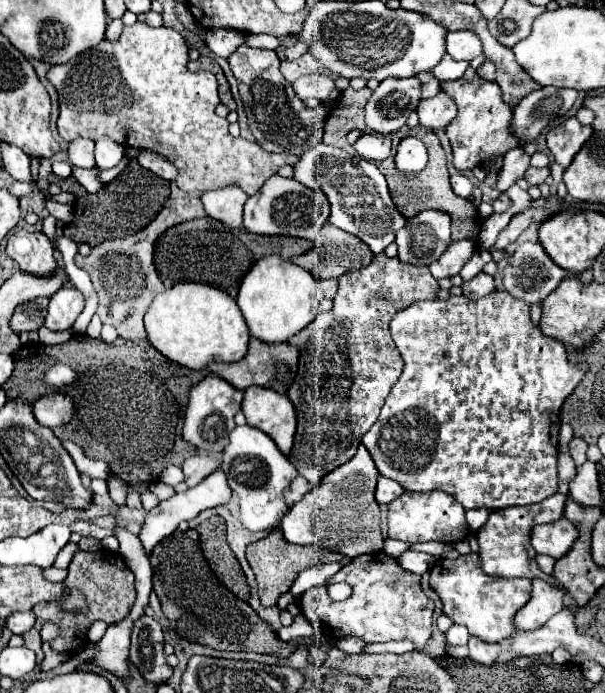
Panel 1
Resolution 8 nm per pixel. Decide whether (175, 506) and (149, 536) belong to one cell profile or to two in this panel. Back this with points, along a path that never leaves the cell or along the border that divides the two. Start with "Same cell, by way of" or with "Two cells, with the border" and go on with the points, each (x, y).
Same cell, by way of (166, 519)

